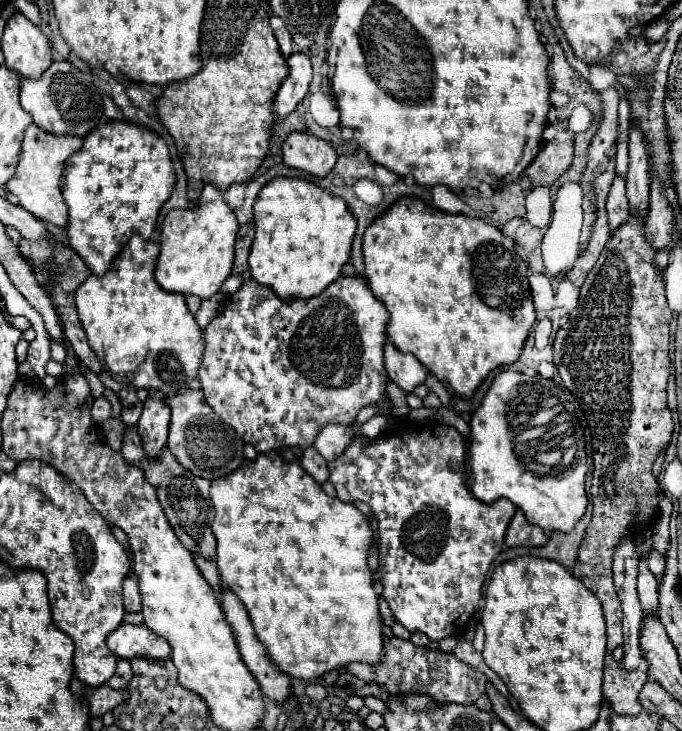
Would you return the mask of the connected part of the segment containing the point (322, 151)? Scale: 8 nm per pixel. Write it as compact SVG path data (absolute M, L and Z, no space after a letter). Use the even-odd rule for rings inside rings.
M312 133L288 135L282 153L284 153L284 163L288 167L306 171L314 177L326 177L334 169L338 159L336 149L330 143L314 137Z

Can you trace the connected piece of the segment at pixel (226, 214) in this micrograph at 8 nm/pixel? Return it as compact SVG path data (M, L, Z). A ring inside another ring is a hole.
M206 185L196 209L174 209L164 219L160 235L160 257L156 263L156 281L170 293L196 295L208 299L216 295L228 275L232 273L234 241L238 233L238 219L226 205L222 191Z

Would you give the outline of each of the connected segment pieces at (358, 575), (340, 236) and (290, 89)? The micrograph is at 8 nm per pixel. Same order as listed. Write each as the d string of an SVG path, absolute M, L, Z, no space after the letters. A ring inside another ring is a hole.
M280 453L258 455L256 461L244 461L244 465L240 469L236 469L234 473L230 473L228 477L220 477L220 479L212 481L210 501L212 501L214 513L216 513L214 521L212 521L212 533L216 535L216 541L218 541L216 563L218 563L218 571L222 575L222 581L228 583L228 587L244 603L244 607L252 619L254 633L256 633L258 641L268 649L270 659L278 665L280 671L284 671L290 677L310 681L310 679L318 679L324 673L344 667L354 661L362 661L362 663L370 663L370 665L376 665L382 661L382 657L384 657L382 615L378 609L378 595L374 593L372 571L368 567L368 555L370 555L370 547L372 547L372 529L370 529L368 517L362 511L358 511L350 503L342 503L340 499L328 497L322 491L320 483L316 483L312 477L308 477L308 473L300 467L298 461L286 463L280 457Z
M276 177L270 181L258 195L254 203L254 223L256 237L252 243L252 251L248 257L252 277L264 285L272 287L272 291L282 299L310 299L320 295L332 281L336 281L342 273L342 267L350 261L352 237L356 235L356 217L348 209L346 201L320 189L318 185L306 179L286 179Z
M292 53L288 57L290 75L286 77L284 85L278 89L278 95L274 99L274 117L284 119L288 113L292 113L308 93L310 81L312 81L312 65L310 57L306 53Z

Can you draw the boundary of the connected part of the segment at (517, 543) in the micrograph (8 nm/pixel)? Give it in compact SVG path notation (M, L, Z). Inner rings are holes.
M518 509L512 523L508 525L508 531L506 531L506 545L508 547L540 547L548 541L546 533L536 527L536 525L530 525L524 517L524 513Z

